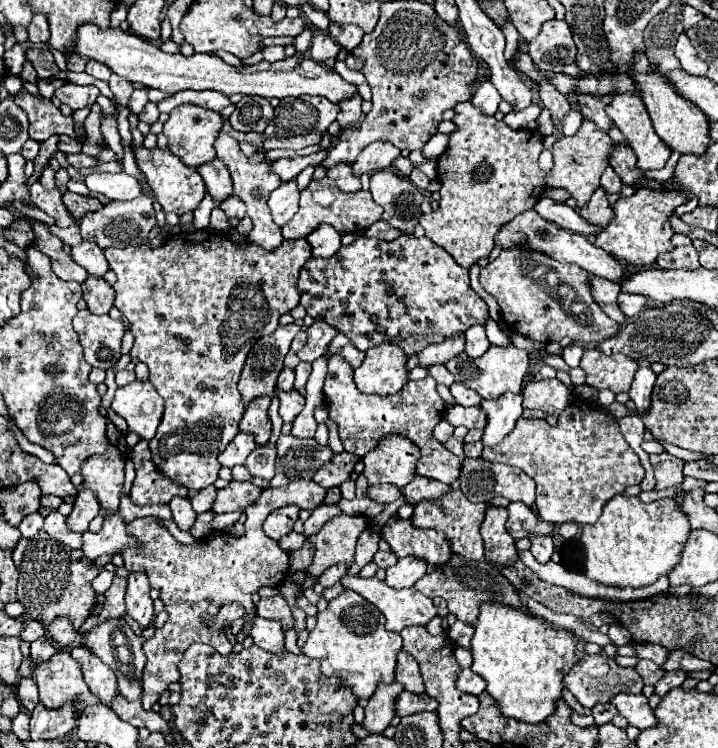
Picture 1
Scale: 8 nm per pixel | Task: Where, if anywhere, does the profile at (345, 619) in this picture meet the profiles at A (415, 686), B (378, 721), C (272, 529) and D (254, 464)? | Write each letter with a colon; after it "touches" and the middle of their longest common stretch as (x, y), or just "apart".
A: touches (396, 664)
B: touches (377, 685)
C: apart
D: apart

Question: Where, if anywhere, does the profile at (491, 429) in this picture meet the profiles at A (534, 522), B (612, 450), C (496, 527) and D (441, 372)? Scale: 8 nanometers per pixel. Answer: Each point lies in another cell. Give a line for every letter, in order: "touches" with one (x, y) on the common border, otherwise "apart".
A: apart
B: touches (505, 435)
C: apart
D: apart

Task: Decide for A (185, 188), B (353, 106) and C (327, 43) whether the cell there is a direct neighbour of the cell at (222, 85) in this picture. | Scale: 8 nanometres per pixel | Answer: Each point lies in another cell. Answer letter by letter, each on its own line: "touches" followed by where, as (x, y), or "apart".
A: apart
B: touches (347, 97)
C: touches (315, 60)

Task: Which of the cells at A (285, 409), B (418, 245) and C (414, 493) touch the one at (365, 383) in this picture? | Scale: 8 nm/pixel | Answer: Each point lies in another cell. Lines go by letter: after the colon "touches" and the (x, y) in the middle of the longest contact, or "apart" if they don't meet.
A: apart
B: touches (389, 342)
C: apart

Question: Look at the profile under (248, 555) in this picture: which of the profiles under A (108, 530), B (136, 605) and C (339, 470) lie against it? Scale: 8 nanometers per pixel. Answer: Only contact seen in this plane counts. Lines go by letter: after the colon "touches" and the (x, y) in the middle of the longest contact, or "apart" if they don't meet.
A: touches (132, 537)
B: touches (145, 574)
C: touches (319, 484)

